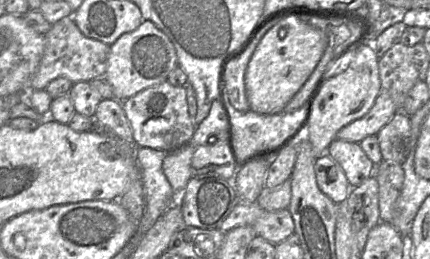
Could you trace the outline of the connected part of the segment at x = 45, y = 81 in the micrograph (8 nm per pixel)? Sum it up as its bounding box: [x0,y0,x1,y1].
[30,16,110,90]

